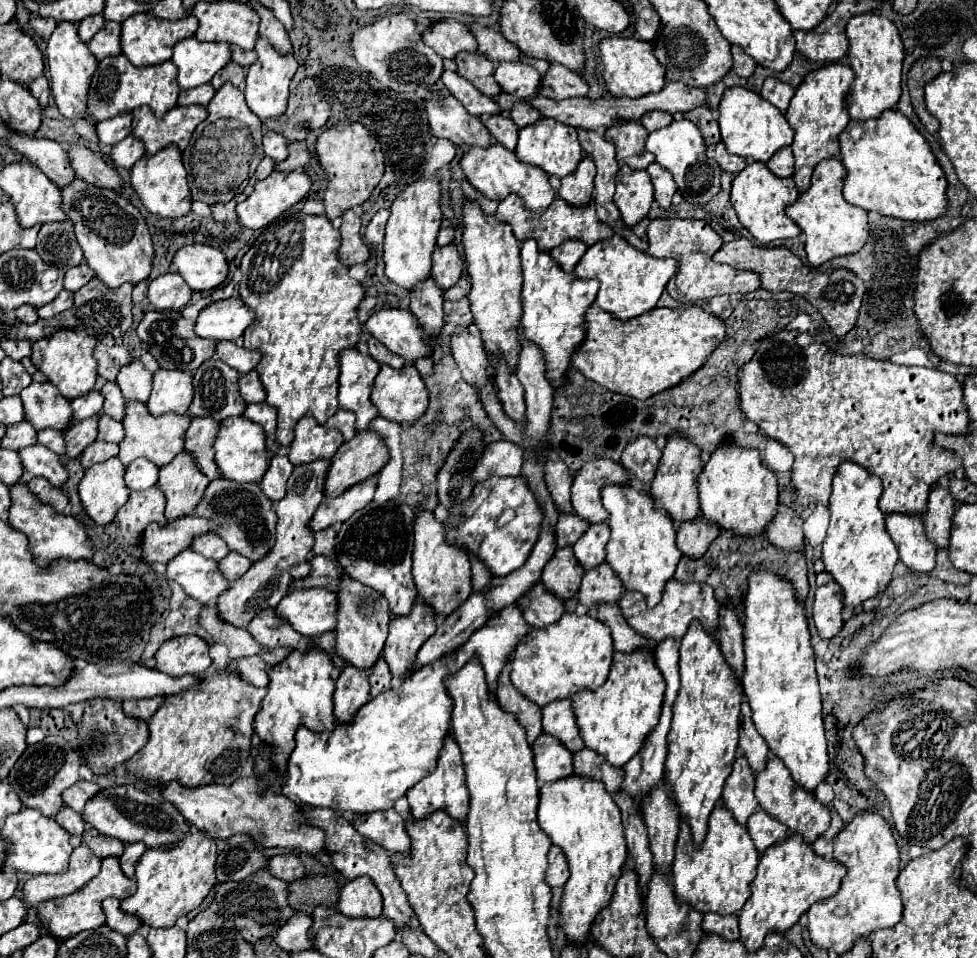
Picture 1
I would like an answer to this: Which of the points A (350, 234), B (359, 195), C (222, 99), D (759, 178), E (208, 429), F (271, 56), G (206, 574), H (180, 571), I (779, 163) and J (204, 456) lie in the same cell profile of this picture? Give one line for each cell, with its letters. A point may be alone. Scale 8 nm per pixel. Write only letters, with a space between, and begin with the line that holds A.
A
B
C
D
E J
F
G H
I

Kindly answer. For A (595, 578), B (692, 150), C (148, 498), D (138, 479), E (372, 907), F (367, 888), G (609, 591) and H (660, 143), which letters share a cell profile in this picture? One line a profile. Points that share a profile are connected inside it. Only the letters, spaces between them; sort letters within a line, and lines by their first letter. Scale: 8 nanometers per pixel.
A G
B H
C
D
E F

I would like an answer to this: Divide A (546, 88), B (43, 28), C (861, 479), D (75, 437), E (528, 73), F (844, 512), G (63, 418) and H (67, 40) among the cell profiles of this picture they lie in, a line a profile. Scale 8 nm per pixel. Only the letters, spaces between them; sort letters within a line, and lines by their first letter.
A
B
C F
D
E
G
H

